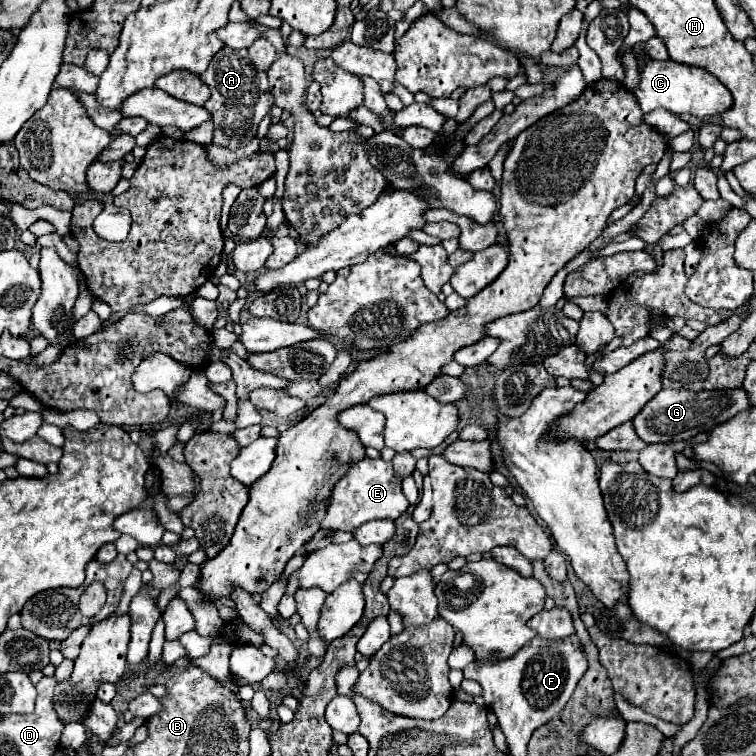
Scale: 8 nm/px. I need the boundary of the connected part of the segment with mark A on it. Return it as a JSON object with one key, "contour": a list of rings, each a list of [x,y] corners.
{"contour":[[[222,47],[200,77],[212,91],[210,101],[206,101],[204,105],[212,113],[214,121],[212,145],[220,145],[230,151],[248,145],[256,137],[258,123],[268,115],[270,107],[274,105],[274,99],[268,91],[266,73],[258,73],[246,53],[246,49]]]}

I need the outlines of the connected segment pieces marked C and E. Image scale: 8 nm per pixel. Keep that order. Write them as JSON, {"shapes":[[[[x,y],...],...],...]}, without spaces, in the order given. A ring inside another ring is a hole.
{"shapes":[[[[648,61],[644,69],[640,71],[640,85],[634,89],[634,95],[642,107],[644,113],[650,113],[658,107],[668,109],[676,115],[690,113],[694,117],[710,117],[710,115],[720,115],[722,111],[730,109],[732,105],[732,95],[730,91],[708,71],[702,67],[692,67],[676,61]]],[[[362,459],[332,489],[330,507],[322,521],[322,529],[354,531],[356,527],[372,519],[398,519],[410,505],[402,493],[400,483],[402,481],[394,475],[390,463],[384,463],[382,459]]]]}

